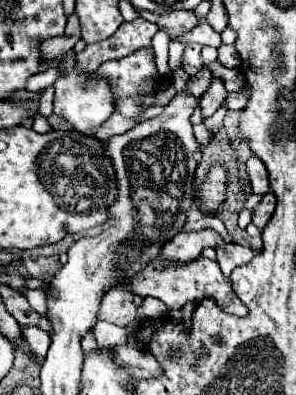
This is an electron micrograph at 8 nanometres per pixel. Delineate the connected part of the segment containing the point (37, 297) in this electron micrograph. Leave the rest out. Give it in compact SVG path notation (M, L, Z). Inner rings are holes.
M26 289L23 296L36 312L44 317L47 317L46 296L42 289Z

